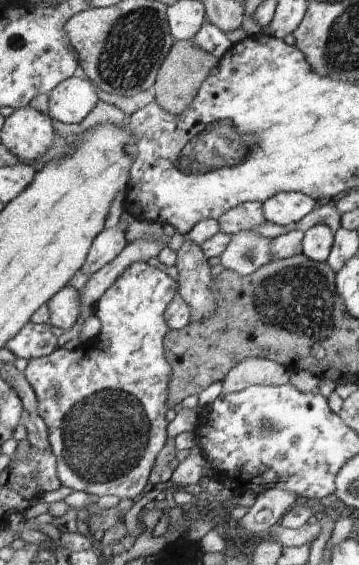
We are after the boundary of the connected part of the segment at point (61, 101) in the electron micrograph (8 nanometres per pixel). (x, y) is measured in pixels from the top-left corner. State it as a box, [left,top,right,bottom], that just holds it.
[51,76,101,125]

